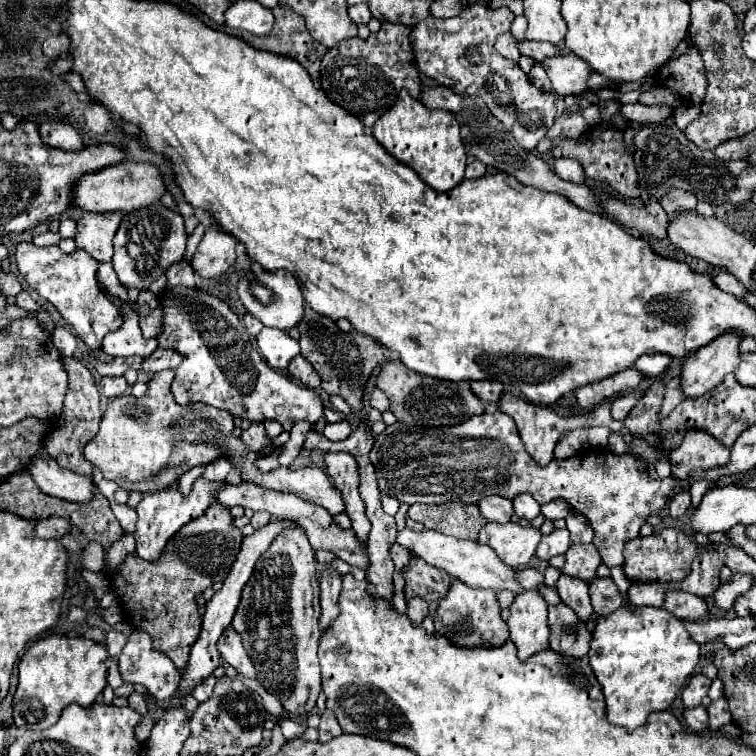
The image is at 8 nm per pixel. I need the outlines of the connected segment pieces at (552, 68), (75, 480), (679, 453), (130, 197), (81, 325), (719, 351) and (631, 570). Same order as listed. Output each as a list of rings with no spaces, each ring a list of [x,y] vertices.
[[[565,54],[565,56],[553,56],[549,60],[541,62],[547,70],[547,76],[553,84],[553,90],[559,96],[581,96],[583,92],[589,90],[589,76],[591,76],[591,66],[573,56],[573,54]]]
[[[45,448],[37,452],[33,462],[29,464],[29,472],[41,492],[47,496],[55,496],[77,504],[85,504],[93,498],[93,478],[61,468],[53,458],[49,458]]]
[[[689,430],[679,448],[671,454],[671,474],[679,478],[679,488],[687,488],[687,476],[693,468],[715,468],[729,460],[729,450],[703,430]]]
[[[119,162],[115,166],[107,166],[99,172],[87,172],[83,174],[77,184],[73,186],[73,200],[71,204],[93,214],[103,212],[131,212],[141,206],[149,206],[161,198],[165,192],[165,184],[161,180],[161,172],[153,164],[143,162]]]
[[[21,242],[15,250],[15,258],[21,276],[29,282],[29,286],[59,310],[63,320],[77,332],[77,336],[87,344],[91,352],[97,352],[101,348],[105,334],[121,328],[123,318],[119,310],[103,296],[97,286],[99,262],[95,262],[85,250],[63,254],[57,246],[39,248],[31,242]]]
[[[727,332],[689,354],[681,364],[681,392],[685,398],[699,398],[723,382],[737,368],[741,336]]]
[[[665,528],[653,532],[651,536],[637,536],[625,544],[623,556],[623,572],[631,582],[669,582],[669,580],[683,580],[691,572],[691,564],[697,558],[699,550],[693,536],[685,536],[677,528]]]

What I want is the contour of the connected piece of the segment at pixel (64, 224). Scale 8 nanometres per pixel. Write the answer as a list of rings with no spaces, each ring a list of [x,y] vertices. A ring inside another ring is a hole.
[[[63,218],[61,220],[61,226],[59,226],[61,238],[73,238],[75,232],[77,232],[77,222],[71,220],[71,218]]]

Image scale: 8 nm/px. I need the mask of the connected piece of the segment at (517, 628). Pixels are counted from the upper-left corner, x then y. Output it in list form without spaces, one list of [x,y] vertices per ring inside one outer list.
[[[537,590],[523,592],[511,604],[511,616],[507,620],[511,630],[511,642],[519,650],[519,660],[527,660],[535,652],[549,648],[547,626],[547,602]]]

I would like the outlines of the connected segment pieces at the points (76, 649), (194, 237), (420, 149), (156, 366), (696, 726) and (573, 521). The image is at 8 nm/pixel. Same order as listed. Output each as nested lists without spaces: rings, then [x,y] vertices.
[[[51,634],[51,636],[37,640],[35,644],[31,644],[19,662],[19,686],[13,696],[15,724],[19,728],[31,724],[35,728],[45,730],[59,720],[61,710],[65,706],[69,706],[73,702],[77,702],[79,706],[91,706],[97,700],[97,696],[103,692],[103,688],[107,686],[107,658],[109,658],[109,654],[103,644],[97,644],[97,642],[81,638],[81,636],[69,638],[69,636],[61,636],[61,634]]]
[[[199,224],[199,226],[195,228],[195,232],[193,232],[193,234],[189,234],[189,238],[187,238],[187,250],[185,250],[185,256],[183,256],[183,260],[185,260],[185,262],[191,262],[191,258],[193,258],[195,250],[197,250],[197,246],[199,246],[201,238],[203,238],[203,232],[205,232],[205,226],[203,226],[203,224]]]
[[[401,90],[393,106],[373,124],[373,136],[391,156],[413,168],[433,190],[447,192],[463,180],[467,156],[453,112],[427,108],[407,90]]]
[[[157,348],[149,358],[143,360],[143,372],[161,372],[161,370],[167,370],[167,368],[177,368],[183,360],[183,354],[179,354],[177,350],[173,348]]]
[[[705,706],[685,708],[683,716],[685,716],[687,726],[689,726],[693,732],[703,732],[703,730],[707,730],[707,728],[709,728],[709,724],[707,724],[707,710],[705,710]]]
[[[571,512],[567,516],[567,530],[571,532],[573,542],[591,542],[593,538],[593,528],[589,526],[587,518],[579,512]]]

